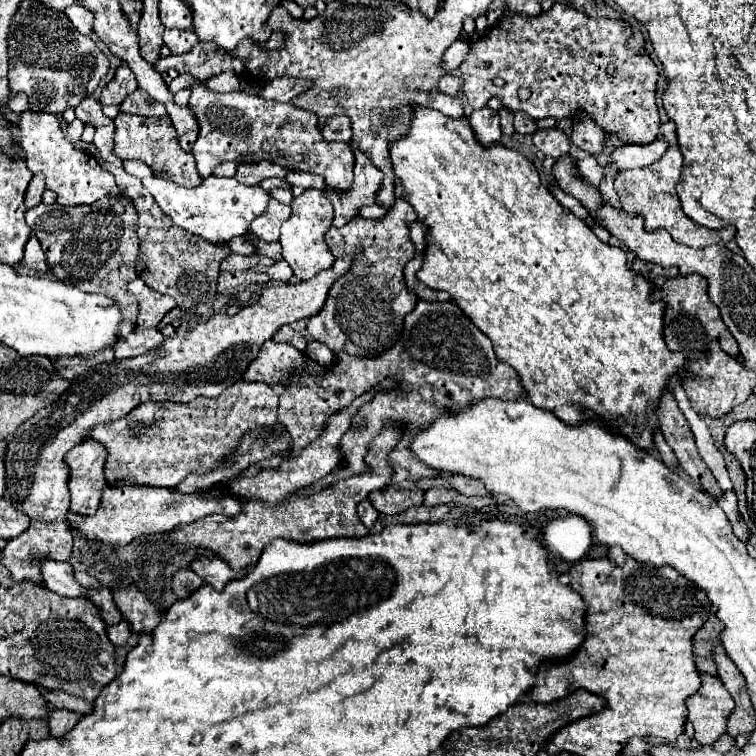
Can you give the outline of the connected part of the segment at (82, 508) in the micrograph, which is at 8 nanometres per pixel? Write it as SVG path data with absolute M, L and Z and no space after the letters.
M82 442L80 446L72 448L64 462L70 468L70 478L68 478L68 490L70 490L70 512L74 514L84 514L84 516L92 516L98 510L100 504L100 496L102 490L106 486L106 478L104 478L104 462L106 462L106 450L102 444L98 442Z

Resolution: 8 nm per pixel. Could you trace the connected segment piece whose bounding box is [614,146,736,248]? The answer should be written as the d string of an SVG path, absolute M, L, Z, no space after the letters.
M668 148L668 154L664 154L656 166L648 166L648 168L636 168L636 170L622 170L616 176L616 192L620 198L620 208L628 214L634 216L642 216L644 218L644 230L652 232L658 228L664 228L670 232L670 236L678 242L678 244L686 244L692 248L704 248L710 244L718 244L718 246L726 246L734 236L736 236L736 228L734 226L724 226L720 230L712 230L712 228L704 228L696 222L692 222L680 206L680 198L676 194L676 184L680 182L682 176L682 154L678 148Z

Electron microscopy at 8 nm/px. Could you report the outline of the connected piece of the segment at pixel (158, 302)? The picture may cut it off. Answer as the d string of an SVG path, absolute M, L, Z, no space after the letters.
M136 278L128 284L128 290L138 300L138 326L142 328L156 328L162 318L176 306L176 302L168 296L160 296L158 292L150 290L142 278Z

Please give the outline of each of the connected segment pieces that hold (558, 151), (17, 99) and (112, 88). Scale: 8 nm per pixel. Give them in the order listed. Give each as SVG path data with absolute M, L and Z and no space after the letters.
M552 128L552 130L538 130L534 136L532 136L532 142L534 146L546 154L546 156L552 156L552 158L562 158L570 152L570 140L566 138L566 134L558 128Z
M24 94L10 96L10 100L8 100L8 108L10 108L14 114L22 114L22 112L30 110L30 108L28 108L28 98L26 98Z
M122 62L116 70L116 76L104 86L102 96L100 96L100 104L102 106L112 106L112 104L120 104L128 94L132 94L138 88L136 76L132 74L132 70L128 68L126 62Z

